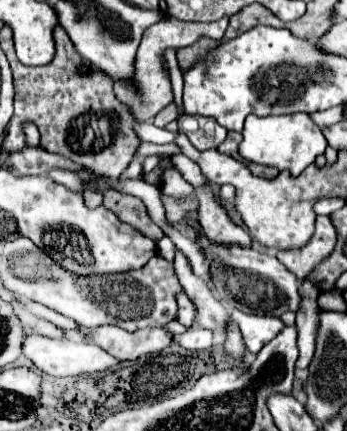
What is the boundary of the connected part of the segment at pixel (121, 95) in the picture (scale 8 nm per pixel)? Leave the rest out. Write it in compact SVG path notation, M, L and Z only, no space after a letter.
M164 17L162 21L154 23L152 27L148 27L144 31L142 43L138 47L136 61L134 61L134 77L130 77L128 81L116 81L114 83L116 97L130 107L132 115L138 121L152 121L156 117L156 113L160 113L166 105L170 105L174 101L172 83L170 83L170 69L168 69L168 63L164 59L166 49L174 49L176 51L176 49L188 47L202 35L208 35L212 39L220 39L224 35L226 27L228 27L228 17L222 17L222 19L212 21L212 23L178 21L174 17Z

